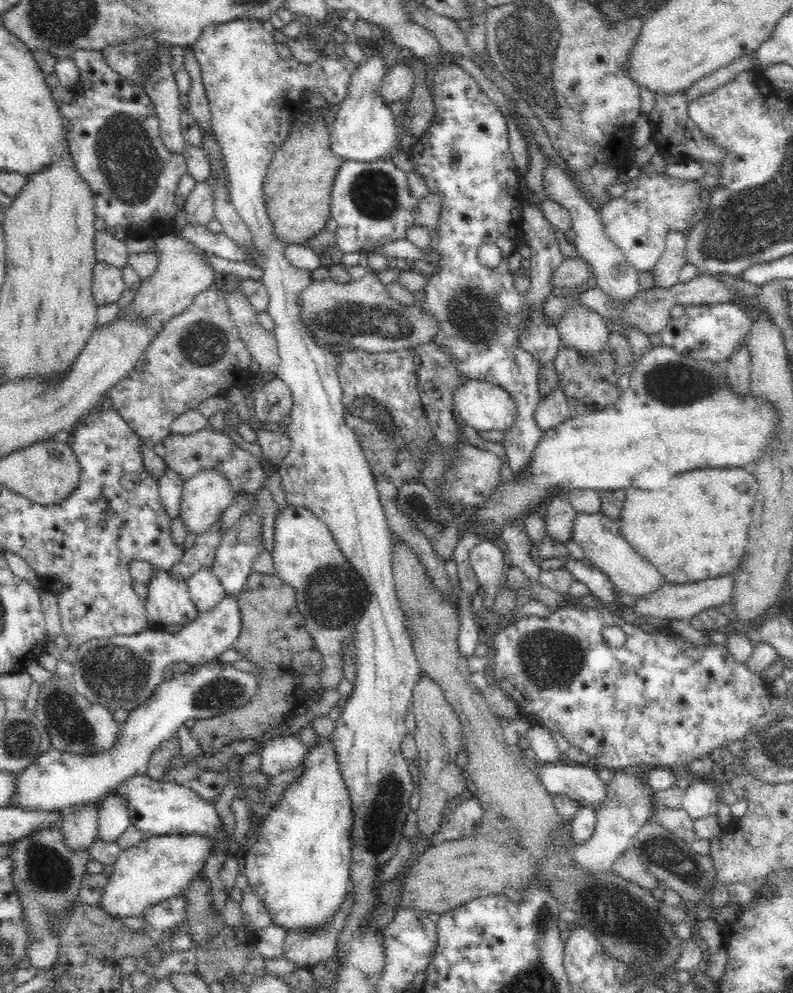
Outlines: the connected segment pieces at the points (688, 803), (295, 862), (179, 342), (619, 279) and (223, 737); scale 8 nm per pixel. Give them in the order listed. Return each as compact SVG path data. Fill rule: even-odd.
M694 782L684 789L682 808L692 819L714 814L718 811L719 796L713 783Z
M331 738L320 739L308 745L301 758L301 771L273 804L271 811L263 818L256 838L246 850L244 868L249 886L255 889L270 913L274 924L290 929L316 929L332 920L332 914L342 906L342 900L349 889L350 866L352 862L352 797L344 783L340 761Z
M214 286L200 292L196 298L192 299L192 302L188 305L188 308L185 308L180 314L173 316L170 320L167 320L162 328L159 329L158 336L152 340L148 350L144 352L144 356L135 362L134 370L127 376L124 377L124 380L120 380L116 386L112 386L106 396L108 396L111 404L113 405L113 410L118 413L120 419L132 429L132 432L136 434L140 443L145 447L153 448L159 443L163 443L164 438L167 438L171 434L172 422L178 416L184 415L186 412L189 412L193 409L198 409L198 406L207 400L210 397L225 396L231 388L243 389L245 387L250 387L252 384L249 383L249 380L252 378L252 357L248 352L244 341L241 339L240 331L236 328L236 324L233 323L232 315L229 314L229 308L226 306L226 302L221 298L221 293Z
M547 162L547 171L543 175L542 186L546 195L550 196L554 204L563 204L570 211L572 218L572 230L575 232L575 246L580 257L590 266L591 272L597 276L597 286L612 297L614 301L629 301L640 290L638 284L639 270L628 262L626 255L608 237L606 229L602 226L602 220L597 212L587 203L586 199L576 191L570 179L553 162Z
M253 572L237 594L237 599L240 605L241 627L236 640L231 644L231 649L239 652L241 660L247 660L255 666L256 672L251 674L256 677L257 691L246 705L223 712L215 717L196 720L191 728L191 735L198 741L198 746L204 755L218 752L223 746L236 740L260 737L279 724L287 715L294 714L298 706L303 705L310 696L324 694L324 685L321 680L324 668L322 653L316 647L311 632L308 632L306 628L304 615L298 609L296 589L286 584L274 573L265 575Z

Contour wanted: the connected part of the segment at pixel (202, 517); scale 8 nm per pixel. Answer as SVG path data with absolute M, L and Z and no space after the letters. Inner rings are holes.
M216 468L200 470L183 484L179 516L189 533L198 536L212 528L234 500L234 487Z

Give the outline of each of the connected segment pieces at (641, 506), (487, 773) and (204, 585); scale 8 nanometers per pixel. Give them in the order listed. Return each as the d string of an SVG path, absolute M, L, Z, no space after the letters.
M706 468L684 472L662 490L638 487L625 489L624 510L618 523L625 540L660 571L664 581L684 584L710 580L733 572L743 559L759 486L760 483L750 469Z
M396 538L395 544L397 546L392 552L392 572L396 596L404 611L405 620L408 622L407 630L412 635L413 652L421 671L442 687L446 700L454 707L454 711L458 713L460 721L462 721L464 738L462 751L467 758L464 775L476 787L473 796L476 796L484 809L482 825L474 836L439 841L438 844L426 848L423 853L419 854L418 859L407 866L404 876L400 877L402 888L398 895L398 909L437 913L442 916L477 897L503 894L504 888L524 890L530 884L530 880L537 876L543 882L543 886L550 888L563 908L578 913L577 925L588 927L590 931L594 931L607 952L618 956L626 963L626 966L632 962L641 964L641 973L637 975L644 974L648 970L662 972L664 968L672 965L673 960L678 958L683 942L674 935L671 927L673 924L668 923L666 917L660 915L663 907L662 902L652 898L650 889L628 883L612 872L600 877L584 875L579 870L579 866L571 864L571 852L574 845L570 846L566 852L561 848L558 848L560 852L549 850L547 840L552 831L563 825L564 820L553 805L552 795L546 790L546 787L542 786L538 776L532 773L531 764L522 759L516 750L506 743L504 722L488 706L480 689L474 685L473 672L468 665L468 657L464 655L463 647L458 644L458 633L460 632L458 608L450 605L442 593L430 583L424 566L418 561L412 549L409 549L403 542L397 541Z
M200 568L186 581L192 604L196 607L198 614L212 610L227 593L214 569Z

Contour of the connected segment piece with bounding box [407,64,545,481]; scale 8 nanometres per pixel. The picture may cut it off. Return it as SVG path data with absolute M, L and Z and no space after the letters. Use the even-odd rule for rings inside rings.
M444 64L443 66L438 66L436 68L436 72L432 72L432 84L433 86L430 87L430 91L432 91L434 104L436 104L436 118L432 120L432 126L428 128L428 132L425 132L421 137L418 137L417 143L412 145L407 152L413 164L413 171L424 178L428 190L430 192L442 192L445 197L444 204L442 204L442 210L440 210L438 218L438 228L436 228L436 232L430 231L430 235L432 236L430 248L439 250L443 256L438 264L441 269L433 276L427 277L428 282L424 288L427 294L427 299L425 302L420 304L420 307L422 307L426 313L434 315L434 317L438 319L438 323L440 323L440 332L434 336L434 341L436 341L436 343L440 343L440 345L444 345L444 347L450 351L452 361L454 361L454 366L460 369L460 375L464 375L464 377L468 377L469 379L497 384L504 388L504 391L508 392L516 400L519 409L518 419L511 428L508 428L508 431L502 437L501 442L505 448L508 465L510 465L514 481L522 481L527 476L527 469L531 464L532 456L534 455L534 451L538 447L538 444L542 441L545 431L538 426L535 420L536 408L538 407L542 396L539 391L539 384L537 381L537 372L541 363L535 356L528 354L518 346L517 340L519 334L524 332L524 324L521 322L520 310L520 302L523 301L524 296L514 289L514 281L512 280L513 274L510 274L510 271L508 271L508 258L516 251L515 244L516 239L518 238L517 234L521 231L522 226L524 195L521 192L521 177L516 167L516 161L514 161L514 157L512 157L510 148L508 147L510 144L508 143L508 131L506 131L504 117L502 117L502 113L498 111L496 105L494 105L492 101L490 101L490 99L482 93L478 83L476 83L476 81L474 81L474 79L472 79L472 77L470 77L470 75L468 75L468 73L466 73L466 71L464 71L460 66L456 67L456 64ZM482 244L496 244L496 246L500 247L502 259L495 269L486 267L478 261L476 250L478 250Z

